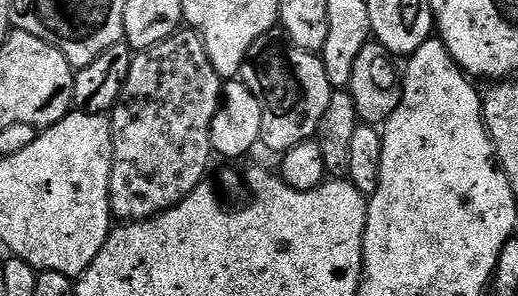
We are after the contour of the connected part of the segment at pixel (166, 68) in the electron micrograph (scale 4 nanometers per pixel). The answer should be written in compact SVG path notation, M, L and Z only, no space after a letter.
M192 29L176 31L167 41L159 41L159 45L134 54L120 102L111 112L113 168L109 178L109 206L114 220L154 219L179 205L200 183L206 182L209 155L214 154L209 134L222 94L223 80L215 73L200 35Z

